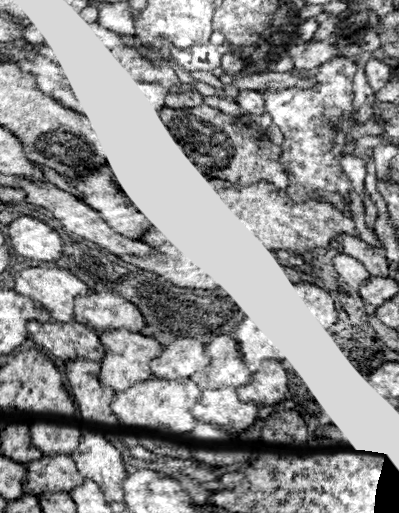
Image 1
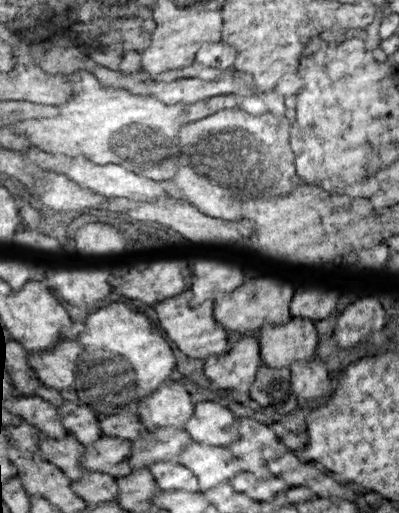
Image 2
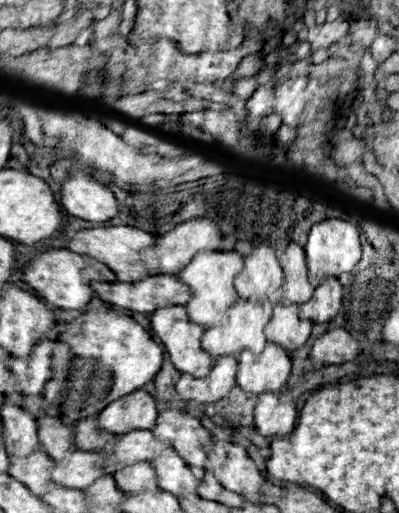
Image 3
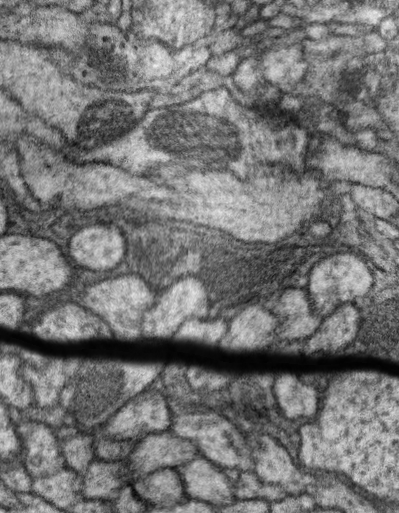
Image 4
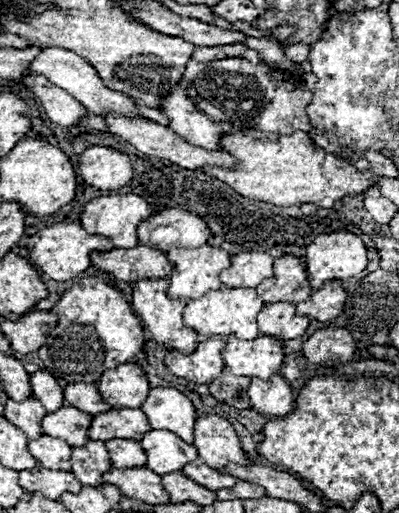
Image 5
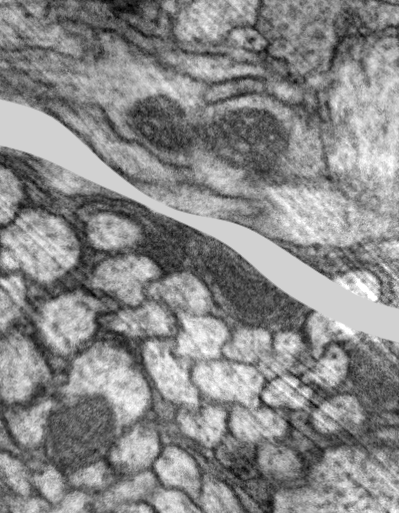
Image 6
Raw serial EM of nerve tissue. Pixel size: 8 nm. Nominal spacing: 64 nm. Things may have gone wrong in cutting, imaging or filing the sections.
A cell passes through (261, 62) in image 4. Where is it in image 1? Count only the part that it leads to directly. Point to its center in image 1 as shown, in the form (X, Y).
(313, 122)

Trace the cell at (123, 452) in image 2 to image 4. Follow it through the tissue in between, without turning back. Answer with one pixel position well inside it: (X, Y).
(99, 483)

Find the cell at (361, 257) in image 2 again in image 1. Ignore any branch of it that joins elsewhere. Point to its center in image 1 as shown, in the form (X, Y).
(351, 273)

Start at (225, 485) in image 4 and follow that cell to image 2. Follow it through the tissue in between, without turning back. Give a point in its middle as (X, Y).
(213, 465)

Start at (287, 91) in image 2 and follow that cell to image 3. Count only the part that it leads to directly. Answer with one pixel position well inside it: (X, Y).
(263, 102)

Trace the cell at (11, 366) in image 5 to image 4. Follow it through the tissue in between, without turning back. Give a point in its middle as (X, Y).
(43, 456)

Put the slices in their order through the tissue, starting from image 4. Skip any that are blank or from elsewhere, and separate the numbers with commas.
4, 3, 1, 5, 6, 2

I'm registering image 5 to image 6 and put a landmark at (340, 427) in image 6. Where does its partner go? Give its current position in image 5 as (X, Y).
(326, 357)

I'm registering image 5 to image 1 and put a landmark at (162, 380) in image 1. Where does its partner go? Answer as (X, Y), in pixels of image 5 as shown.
(233, 292)

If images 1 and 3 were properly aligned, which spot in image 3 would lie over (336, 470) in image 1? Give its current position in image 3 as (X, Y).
(390, 428)

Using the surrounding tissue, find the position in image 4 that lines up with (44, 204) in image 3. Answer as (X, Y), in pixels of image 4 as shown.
(52, 259)

